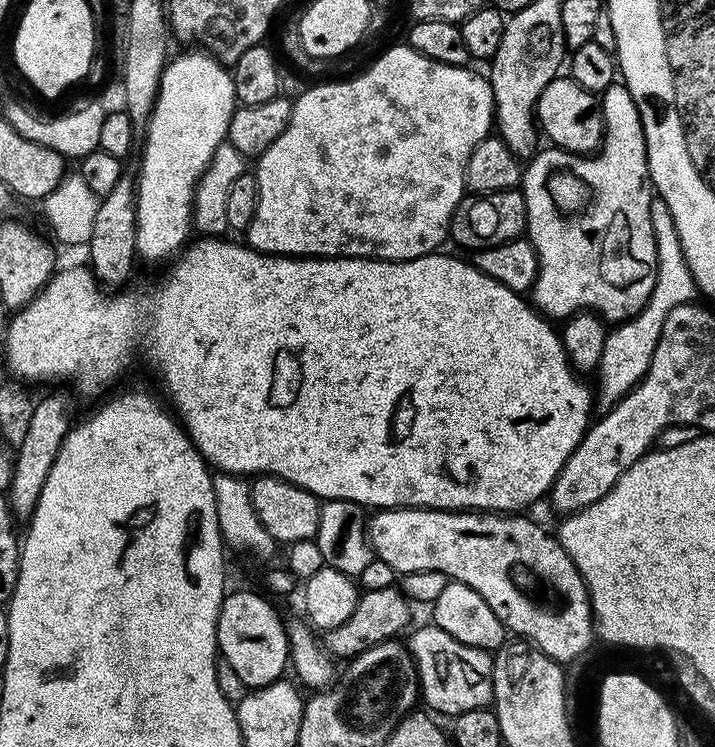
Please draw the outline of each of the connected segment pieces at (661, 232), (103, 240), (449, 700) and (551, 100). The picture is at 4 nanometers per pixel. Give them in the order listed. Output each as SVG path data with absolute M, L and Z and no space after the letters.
M653 199L650 206L650 222L654 226L654 242L656 243L654 290L646 306L637 316L617 323L608 333L606 346L602 350L602 362L598 369L598 377L600 376L598 400L599 403L601 400L604 406L617 404L646 374L650 366L650 358L654 358L654 346L658 346L658 338L662 338L662 322L666 322L670 310L683 304L693 303L698 296L696 283L690 274L690 266L686 266L686 258L682 254L682 242L678 238L674 218L670 218L670 206L666 206L664 200Z
M125 174L118 178L114 190L100 197L98 215L94 217L94 227L90 233L90 242L86 252L92 261L92 275L108 290L120 290L132 272L132 263L137 263L136 254L136 186L137 181Z
M431 622L425 624L425 628L418 629L406 640L408 651L412 653L412 660L416 663L416 677L420 679L420 694L423 703L428 703L427 707L433 713L441 712L445 718L457 716L466 710L489 707L492 704L494 690L493 653L483 652L481 648L458 642L450 638L446 630L436 627Z
M561 74L542 90L536 102L535 121L539 131L548 135L553 145L564 152L591 154L604 142L604 110L590 90L578 86L571 75Z

